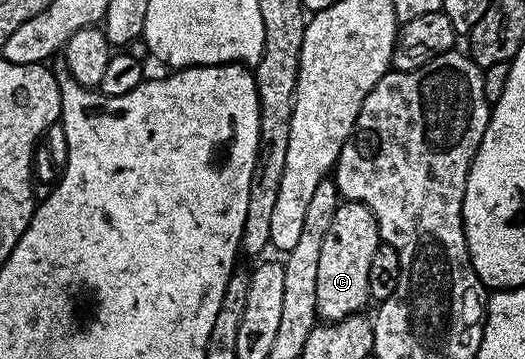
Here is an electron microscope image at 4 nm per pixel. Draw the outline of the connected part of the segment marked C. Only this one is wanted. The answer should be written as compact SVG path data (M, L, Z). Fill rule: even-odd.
M342 201L335 209L331 229L323 237L323 249L319 253L319 273L315 280L317 314L322 320L346 319L348 315L364 312L365 303L370 302L369 274L371 257L381 244L377 231L377 218L362 203Z

